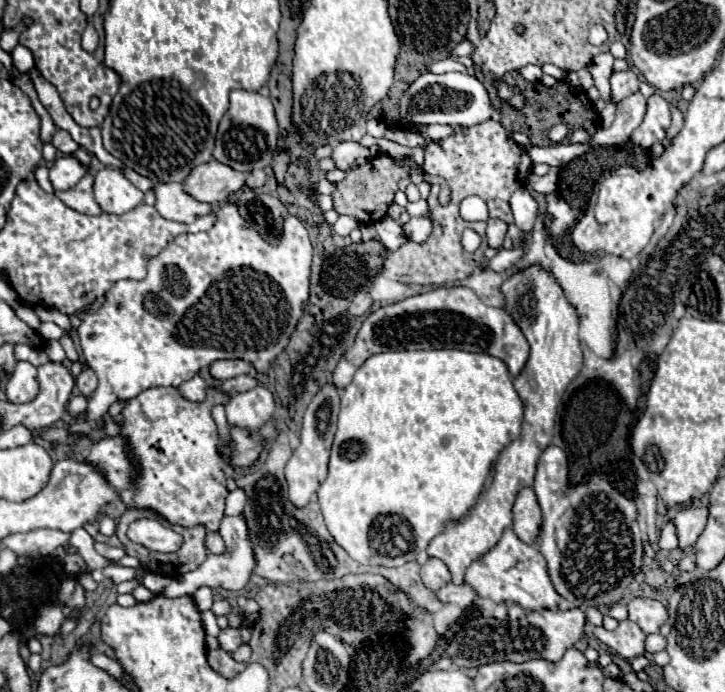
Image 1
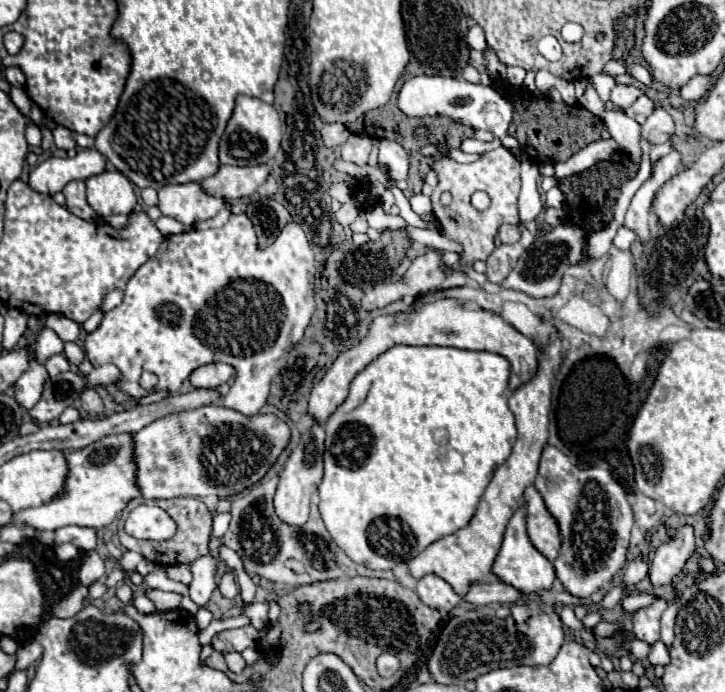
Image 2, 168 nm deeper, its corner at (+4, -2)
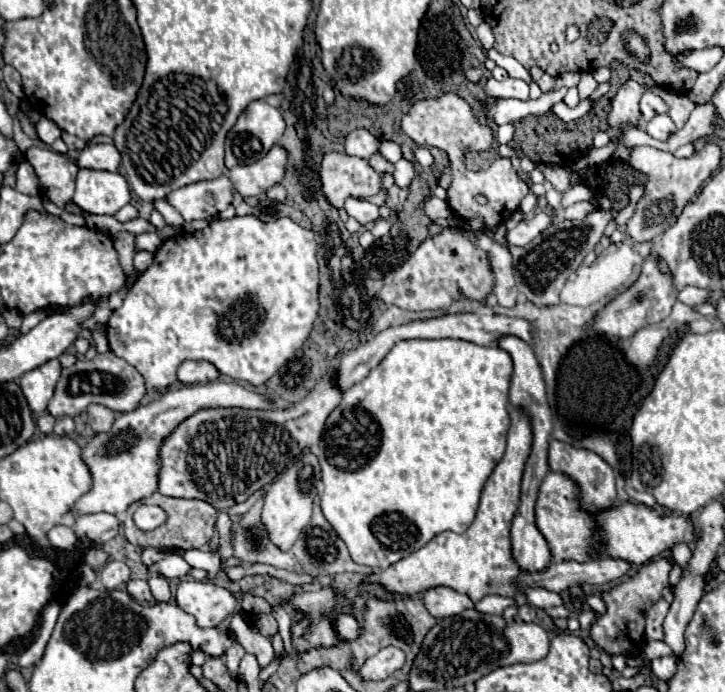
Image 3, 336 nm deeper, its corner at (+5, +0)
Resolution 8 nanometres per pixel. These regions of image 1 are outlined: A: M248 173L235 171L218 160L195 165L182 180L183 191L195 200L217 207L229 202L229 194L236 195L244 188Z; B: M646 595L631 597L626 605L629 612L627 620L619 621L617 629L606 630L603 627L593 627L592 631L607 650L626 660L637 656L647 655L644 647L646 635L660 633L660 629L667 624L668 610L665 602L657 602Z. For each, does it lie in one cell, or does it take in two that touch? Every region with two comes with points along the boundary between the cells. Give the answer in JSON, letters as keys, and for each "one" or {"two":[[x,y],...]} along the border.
{"A":"one","B":{"two":[[627,619],[633,621],[646,634]]}}

